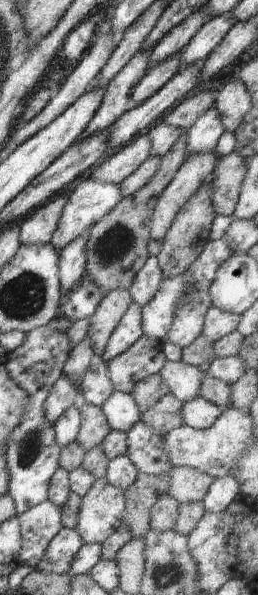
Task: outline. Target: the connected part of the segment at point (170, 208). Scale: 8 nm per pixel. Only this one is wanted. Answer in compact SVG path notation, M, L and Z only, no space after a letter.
M216 152L196 153L196 155L192 155L192 153L188 154L184 163L180 165L180 169L178 169L176 175L174 175L174 179L172 179L172 181L168 183L168 187L160 193L156 207L153 209L153 216L151 217L150 235L147 243L147 250L150 256L156 258L160 251L162 251L162 243L164 237L166 237L168 227L172 225L172 221L180 209L182 209L182 205L190 199L191 195L194 195L194 193L198 191L198 188L204 181L208 181L208 178L214 172L217 157Z

